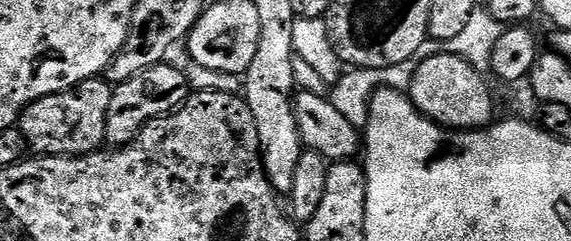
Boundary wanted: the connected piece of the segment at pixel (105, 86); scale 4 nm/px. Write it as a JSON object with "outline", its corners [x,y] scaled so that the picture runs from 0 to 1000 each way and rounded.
{"outline":[[[172,320],[61,419],[33,498],[33,539],[44,573],[46,614],[65,643],[158,643],[163,627],[179,622],[186,606],[187,436],[194,436],[198,369],[200,349],[189,324]]]}

